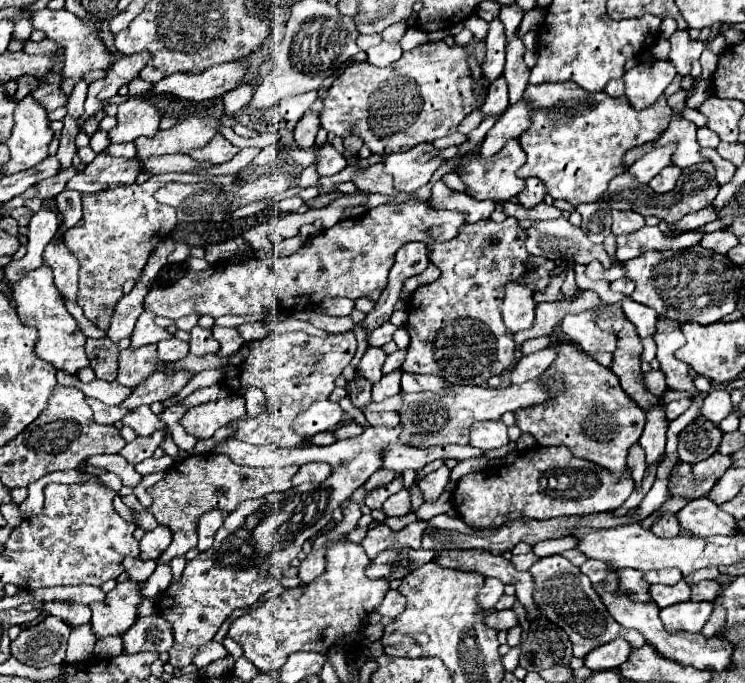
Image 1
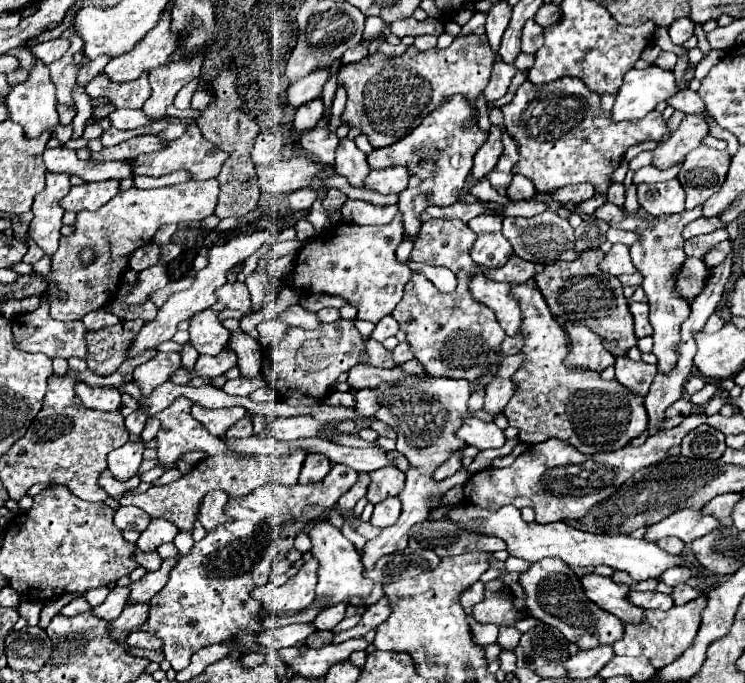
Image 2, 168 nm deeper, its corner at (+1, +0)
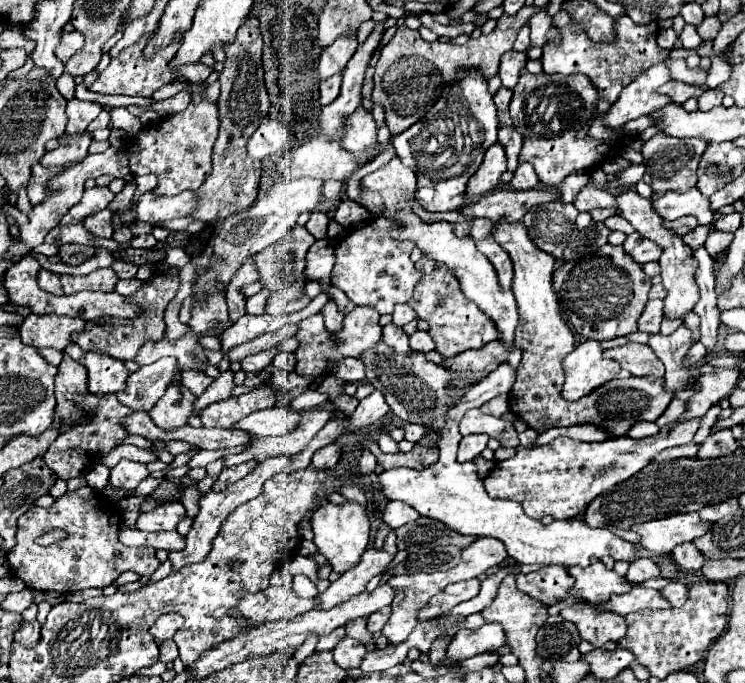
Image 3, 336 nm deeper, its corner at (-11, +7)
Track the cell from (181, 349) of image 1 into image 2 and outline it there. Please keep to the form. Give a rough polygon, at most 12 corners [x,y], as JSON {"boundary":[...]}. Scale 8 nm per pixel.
{"boundary":[[158,352],[132,380],[148,398],[180,368],[180,354]]}

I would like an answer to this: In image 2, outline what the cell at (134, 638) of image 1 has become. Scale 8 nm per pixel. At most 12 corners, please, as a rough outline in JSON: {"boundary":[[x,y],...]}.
{"boundary":[[132,632],[128,646],[160,650],[164,642],[152,632]]}

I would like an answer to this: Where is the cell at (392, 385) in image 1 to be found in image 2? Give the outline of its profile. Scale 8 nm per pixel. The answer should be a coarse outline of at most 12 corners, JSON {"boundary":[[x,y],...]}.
{"boundary":[[374,390],[356,394],[354,410],[372,418],[378,410]]}

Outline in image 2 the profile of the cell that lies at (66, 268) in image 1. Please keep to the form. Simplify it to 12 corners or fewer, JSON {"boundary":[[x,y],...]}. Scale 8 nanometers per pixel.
{"boundary":[[46,172],[28,234],[48,256],[58,248],[70,174]]}

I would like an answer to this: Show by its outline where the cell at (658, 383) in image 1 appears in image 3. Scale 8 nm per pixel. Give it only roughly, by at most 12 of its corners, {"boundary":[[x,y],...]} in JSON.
{"boundary":[[628,343],[604,351],[634,377],[664,377],[648,345]]}

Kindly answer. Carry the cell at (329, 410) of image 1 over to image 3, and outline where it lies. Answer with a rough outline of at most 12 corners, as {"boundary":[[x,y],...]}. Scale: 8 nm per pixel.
{"boundary":[[274,405],[244,417],[236,427],[254,437],[286,435],[302,413]]}

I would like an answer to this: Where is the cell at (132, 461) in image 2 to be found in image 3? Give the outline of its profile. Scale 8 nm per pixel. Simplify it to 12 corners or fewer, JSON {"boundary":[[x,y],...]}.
{"boundary":[[122,459],[110,473],[110,485],[136,489],[150,475],[144,463]]}

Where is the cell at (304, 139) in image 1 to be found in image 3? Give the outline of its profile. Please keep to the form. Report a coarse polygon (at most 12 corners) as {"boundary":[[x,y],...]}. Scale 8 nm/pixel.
{"boundary":[[342,75],[320,83],[320,107],[338,97]]}

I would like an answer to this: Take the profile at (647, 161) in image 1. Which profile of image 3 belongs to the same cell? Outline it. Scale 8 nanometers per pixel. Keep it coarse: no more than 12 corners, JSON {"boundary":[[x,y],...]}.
{"boundary":[[706,89],[698,109],[722,105],[722,91]]}

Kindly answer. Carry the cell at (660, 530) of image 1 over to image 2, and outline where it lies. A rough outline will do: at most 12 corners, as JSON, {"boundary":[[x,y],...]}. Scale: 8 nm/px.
{"boundary":[[676,538],[660,540],[664,552],[682,554],[684,542]]}

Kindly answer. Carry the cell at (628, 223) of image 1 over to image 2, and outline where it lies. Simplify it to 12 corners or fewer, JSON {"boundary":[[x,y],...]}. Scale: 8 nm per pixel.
{"boundary":[[610,204],[594,210],[596,218],[606,222],[620,222],[626,218],[624,210]]}

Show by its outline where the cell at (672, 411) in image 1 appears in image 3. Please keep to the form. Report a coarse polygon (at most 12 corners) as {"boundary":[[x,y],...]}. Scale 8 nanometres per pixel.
{"boundary":[[672,399],[656,421],[658,427],[676,423],[686,409],[686,401]]}

